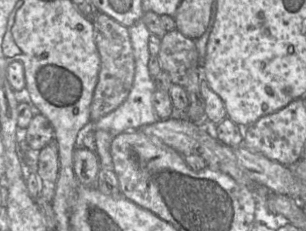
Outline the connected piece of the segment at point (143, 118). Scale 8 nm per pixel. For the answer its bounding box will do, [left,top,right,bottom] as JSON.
[79,18,160,152]

